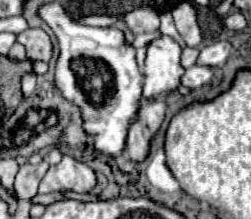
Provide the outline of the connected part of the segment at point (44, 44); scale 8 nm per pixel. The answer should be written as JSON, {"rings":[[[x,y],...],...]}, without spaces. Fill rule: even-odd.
{"rings":[[[28,29],[28,31],[20,33],[18,41],[26,47],[28,59],[40,59],[40,61],[48,61],[50,59],[52,43],[50,43],[46,33],[40,33],[36,29]]]}

